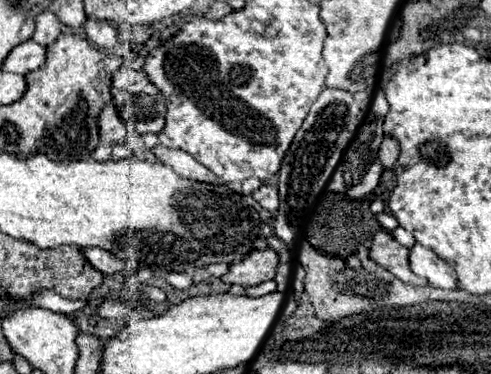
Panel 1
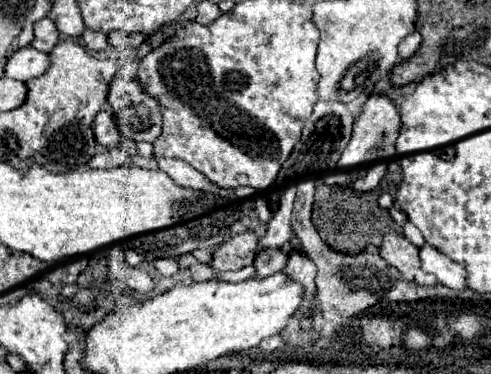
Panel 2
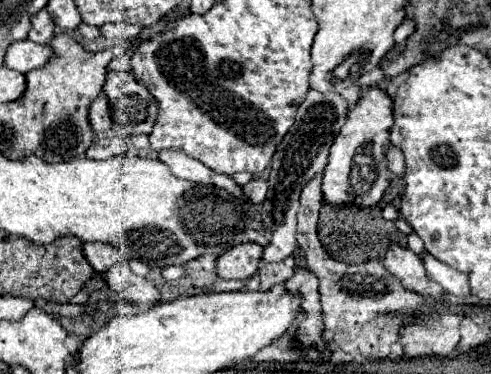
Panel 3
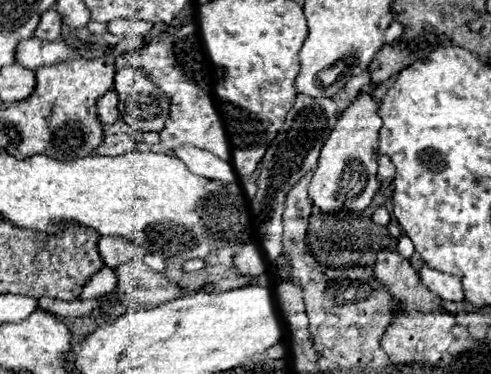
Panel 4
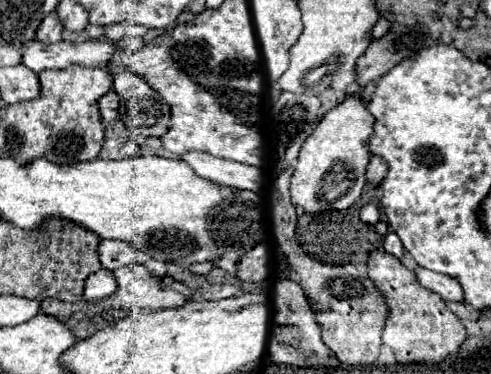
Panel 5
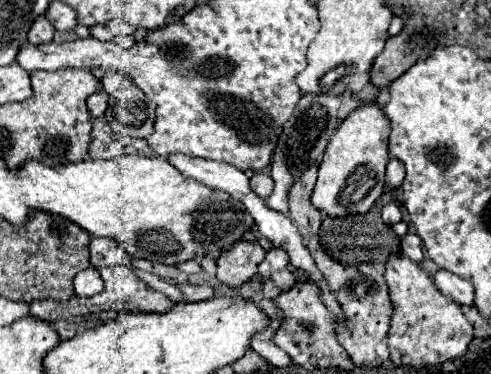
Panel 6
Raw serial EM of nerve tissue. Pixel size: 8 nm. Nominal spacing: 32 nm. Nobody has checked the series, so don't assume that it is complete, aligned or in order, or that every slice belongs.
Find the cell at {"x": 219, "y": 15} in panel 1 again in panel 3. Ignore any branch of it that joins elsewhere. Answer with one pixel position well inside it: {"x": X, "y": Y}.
{"x": 202, "y": 0}

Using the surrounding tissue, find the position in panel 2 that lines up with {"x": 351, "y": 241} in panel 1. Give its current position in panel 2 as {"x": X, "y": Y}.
{"x": 362, "y": 236}

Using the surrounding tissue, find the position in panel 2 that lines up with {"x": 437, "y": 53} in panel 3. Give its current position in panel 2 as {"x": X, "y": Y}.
{"x": 441, "y": 65}

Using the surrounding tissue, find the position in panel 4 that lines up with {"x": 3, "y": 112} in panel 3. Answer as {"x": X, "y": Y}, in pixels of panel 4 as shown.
{"x": 10, "y": 110}

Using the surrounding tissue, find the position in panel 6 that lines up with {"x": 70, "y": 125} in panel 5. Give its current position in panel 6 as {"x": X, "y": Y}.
{"x": 59, "y": 125}

